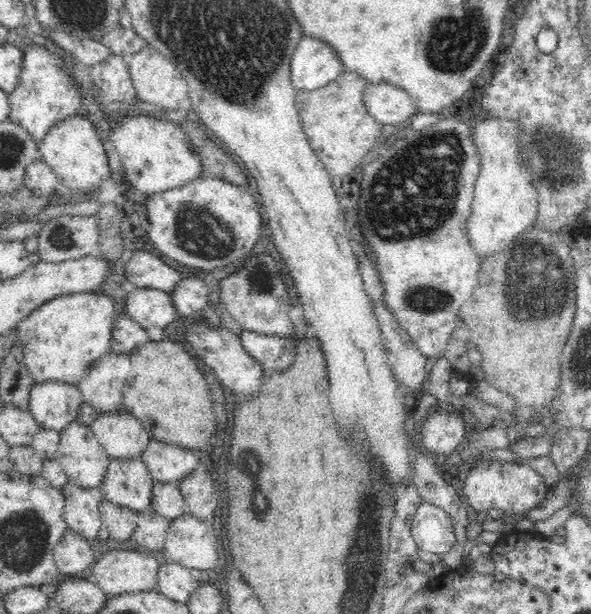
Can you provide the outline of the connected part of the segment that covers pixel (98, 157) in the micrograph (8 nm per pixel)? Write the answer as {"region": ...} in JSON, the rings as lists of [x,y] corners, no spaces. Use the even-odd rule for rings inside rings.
{"region":[[[74,115],[60,121],[42,139],[39,143],[40,159],[53,169],[62,191],[88,193],[98,190],[106,179],[112,179],[113,174],[110,173],[108,157],[103,147],[104,137],[93,118]]]}

